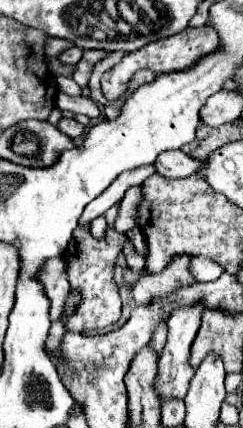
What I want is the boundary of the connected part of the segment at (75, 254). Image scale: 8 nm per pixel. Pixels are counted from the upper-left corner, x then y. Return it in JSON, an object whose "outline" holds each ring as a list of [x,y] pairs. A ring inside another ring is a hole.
{"outline":[[[76,227],[72,241],[64,251],[64,261],[66,261],[68,283],[72,291],[80,295],[80,303],[76,305],[76,311],[72,315],[64,317],[66,331],[86,333],[94,329],[106,329],[120,319],[122,299],[120,299],[120,287],[114,281],[114,265],[124,247],[126,247],[126,235],[116,233],[112,227],[106,229],[102,239],[96,239],[90,233],[90,227]]]}

